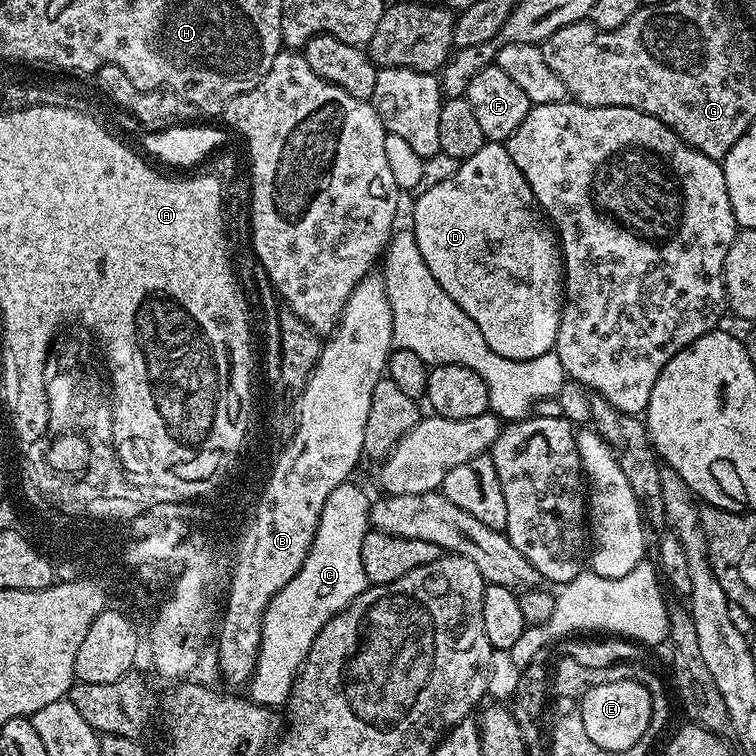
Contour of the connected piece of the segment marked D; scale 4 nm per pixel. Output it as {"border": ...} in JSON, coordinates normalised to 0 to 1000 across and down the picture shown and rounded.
{"border":[[[661,188],[640,189],[638,198],[632,198],[632,204],[608,213],[604,229],[599,234],[577,246],[569,246],[567,250],[557,253],[552,259],[542,306],[553,320],[553,331],[558,331],[558,341],[563,341],[563,352],[569,352],[569,362],[574,362],[574,368],[579,368],[579,378],[585,378],[585,384],[590,384],[590,389],[595,389],[595,394],[601,394],[601,399],[606,399],[606,405],[611,405],[611,410],[616,410],[616,415],[622,415],[622,421],[627,421],[627,431],[632,431],[632,437],[638,437],[638,447],[643,447],[648,463],[664,468],[664,474],[676,476],[700,476],[731,464],[735,459],[735,443],[741,430],[741,409],[746,401],[743,329],[726,292],[717,284],[696,235],[690,235],[690,225],[685,225],[685,220],[680,220],[680,209],[675,209],[671,194]]]}

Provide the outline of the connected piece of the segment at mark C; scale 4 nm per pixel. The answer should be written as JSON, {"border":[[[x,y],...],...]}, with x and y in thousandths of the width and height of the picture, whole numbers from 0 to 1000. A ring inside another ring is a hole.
{"border":[[[458,638],[447,643],[431,659],[431,669],[426,669],[426,680],[421,690],[421,701],[415,706],[415,717],[405,743],[399,743],[399,754],[354,799],[354,806],[349,810],[347,823],[347,839],[344,840],[344,864],[339,872],[339,885],[333,889],[333,897],[327,906],[327,919],[337,930],[351,934],[376,934],[381,930],[382,921],[386,919],[386,903],[392,899],[392,890],[402,880],[402,873],[407,869],[410,854],[415,844],[431,828],[431,823],[448,812],[452,806],[468,796],[474,786],[479,786],[489,775],[484,765],[484,754],[479,754],[479,712],[489,702],[489,689],[487,687],[487,673],[489,660],[467,638]]]}

